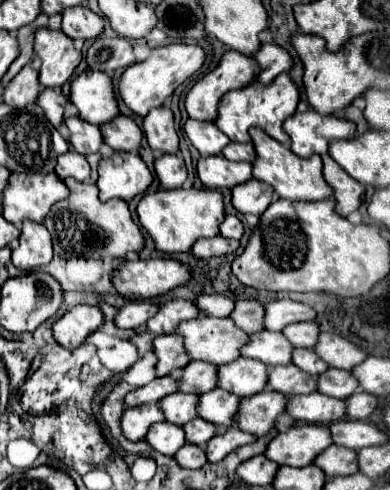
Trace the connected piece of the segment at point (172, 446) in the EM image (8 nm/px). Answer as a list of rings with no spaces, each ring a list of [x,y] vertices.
[[[155,423],[153,427],[149,427],[145,439],[155,451],[163,455],[175,455],[185,445],[183,429],[179,425],[169,425],[169,423]]]

